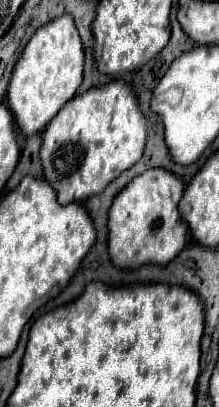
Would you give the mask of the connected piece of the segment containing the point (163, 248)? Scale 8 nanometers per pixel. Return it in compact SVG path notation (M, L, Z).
M148 168L114 198L108 212L108 254L122 270L138 270L146 264L166 266L188 240L188 226L180 218L178 202L184 184L164 168Z

